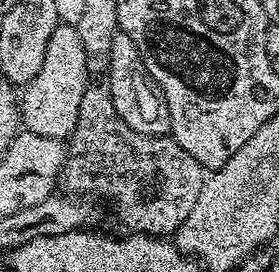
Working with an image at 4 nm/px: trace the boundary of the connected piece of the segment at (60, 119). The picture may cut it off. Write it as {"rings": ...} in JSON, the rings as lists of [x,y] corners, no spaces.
{"rings":[[[59,23],[50,34],[50,46],[46,46],[46,58],[42,70],[27,85],[22,96],[22,124],[27,131],[64,140],[76,129],[82,94],[86,94],[90,73],[88,73],[88,52],[84,49],[81,29],[74,24]]]}

